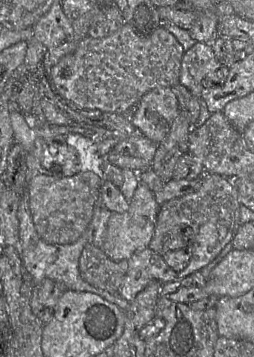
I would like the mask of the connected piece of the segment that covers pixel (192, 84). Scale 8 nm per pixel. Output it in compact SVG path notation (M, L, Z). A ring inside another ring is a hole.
M196 42L184 51L181 59L179 83L186 87L196 98L201 98L204 88L223 84L229 67L223 66L216 59L210 43ZM216 71L219 84L211 81L211 74Z

